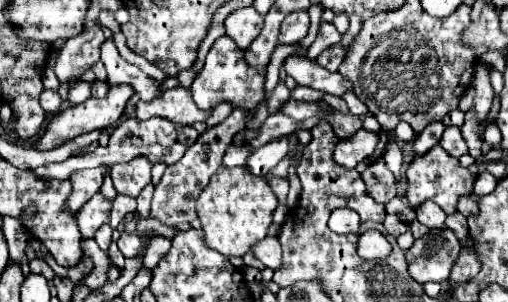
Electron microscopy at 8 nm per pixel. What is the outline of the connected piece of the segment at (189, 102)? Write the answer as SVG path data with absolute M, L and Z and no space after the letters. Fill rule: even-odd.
M183 86L179 88L171 88L165 90L163 96L155 98L155 102L141 102L137 104L137 118L139 120L149 120L153 116L165 118L173 124L181 124L181 126L191 126L193 122L203 122L207 120L211 112L199 110L191 98L191 92L185 90ZM175 94L175 102L167 102L165 98L171 98Z

